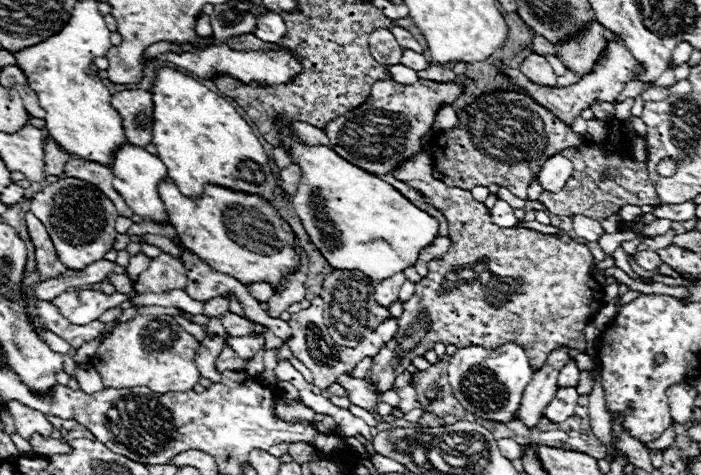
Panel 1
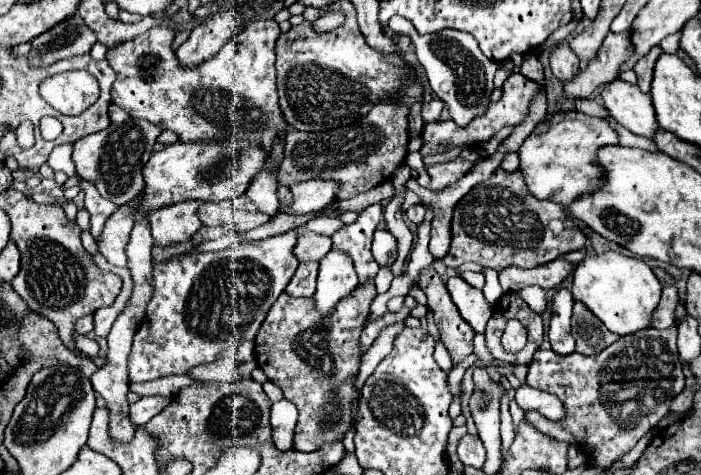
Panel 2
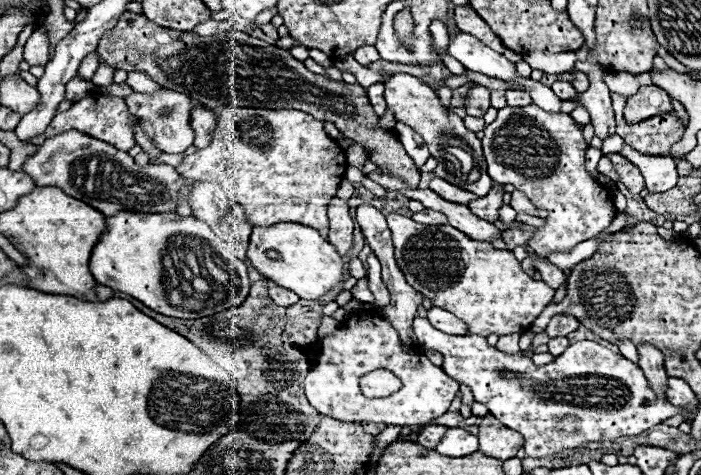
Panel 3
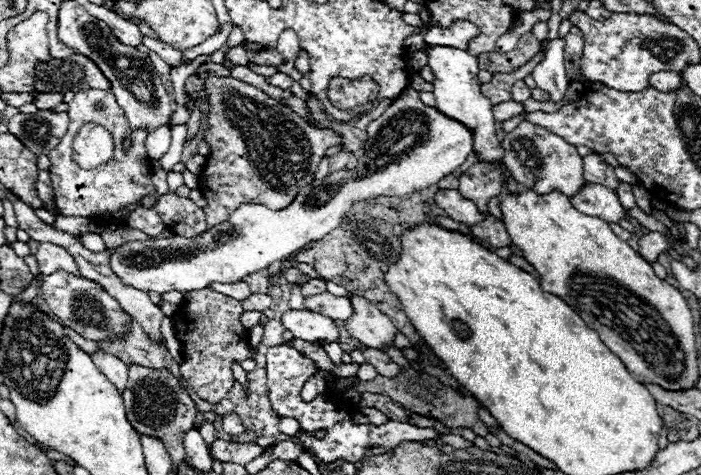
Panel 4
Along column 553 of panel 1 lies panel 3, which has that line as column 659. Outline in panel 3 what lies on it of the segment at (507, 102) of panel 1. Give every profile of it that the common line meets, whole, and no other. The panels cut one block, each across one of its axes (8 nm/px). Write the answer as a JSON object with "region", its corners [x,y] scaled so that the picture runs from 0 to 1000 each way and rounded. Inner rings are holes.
{"region":[[[961,232],[930,244],[927,253],[916,253],[910,261],[893,261],[887,240],[879,240],[879,282],[884,282],[890,299],[910,320],[947,328],[956,324],[956,312],[973,291],[976,257]]]}

